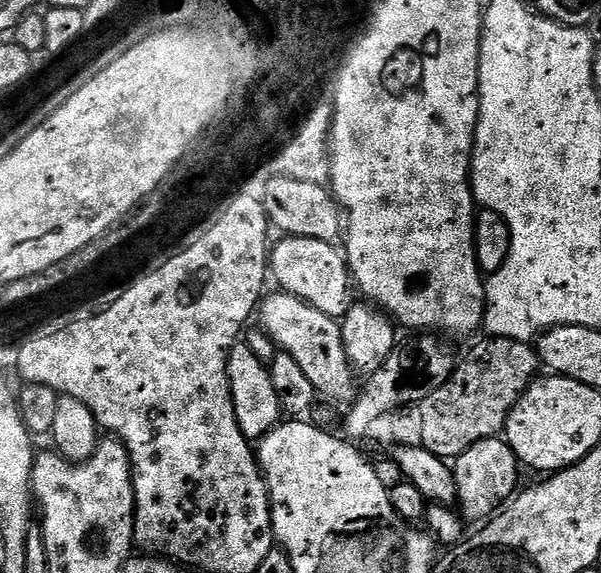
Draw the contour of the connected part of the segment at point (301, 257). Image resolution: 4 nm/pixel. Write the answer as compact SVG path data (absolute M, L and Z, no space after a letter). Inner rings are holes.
M283 236L278 240L273 242L268 253L268 269L272 274L273 284L275 281L278 284L275 286L281 292L299 297L301 301L306 301L318 311L324 311L329 317L345 317L355 300L356 289L352 284L350 267L346 264L343 250L337 244L307 237Z

